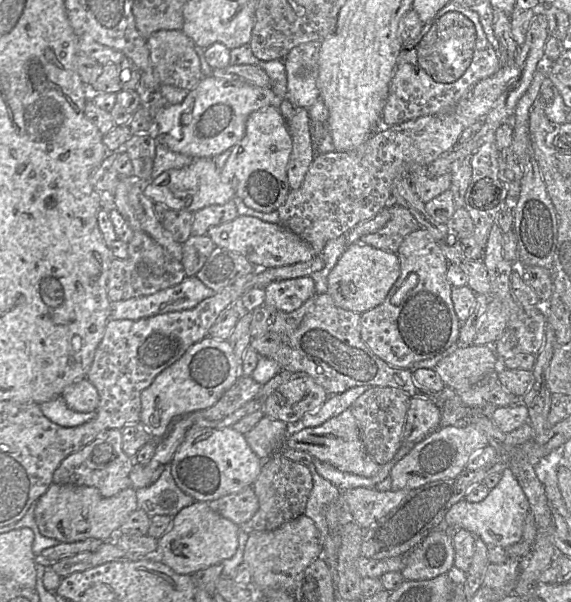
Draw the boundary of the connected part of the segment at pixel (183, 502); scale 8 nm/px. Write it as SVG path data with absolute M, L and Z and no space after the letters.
M168 465L156 482L148 487L135 490L138 508L144 510L151 518L156 515L174 517L184 507L196 500L184 493L175 483L170 465Z

